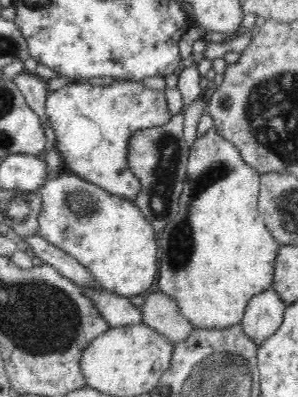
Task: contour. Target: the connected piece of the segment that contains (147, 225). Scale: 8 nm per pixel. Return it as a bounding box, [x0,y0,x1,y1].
[38,171,158,298]

